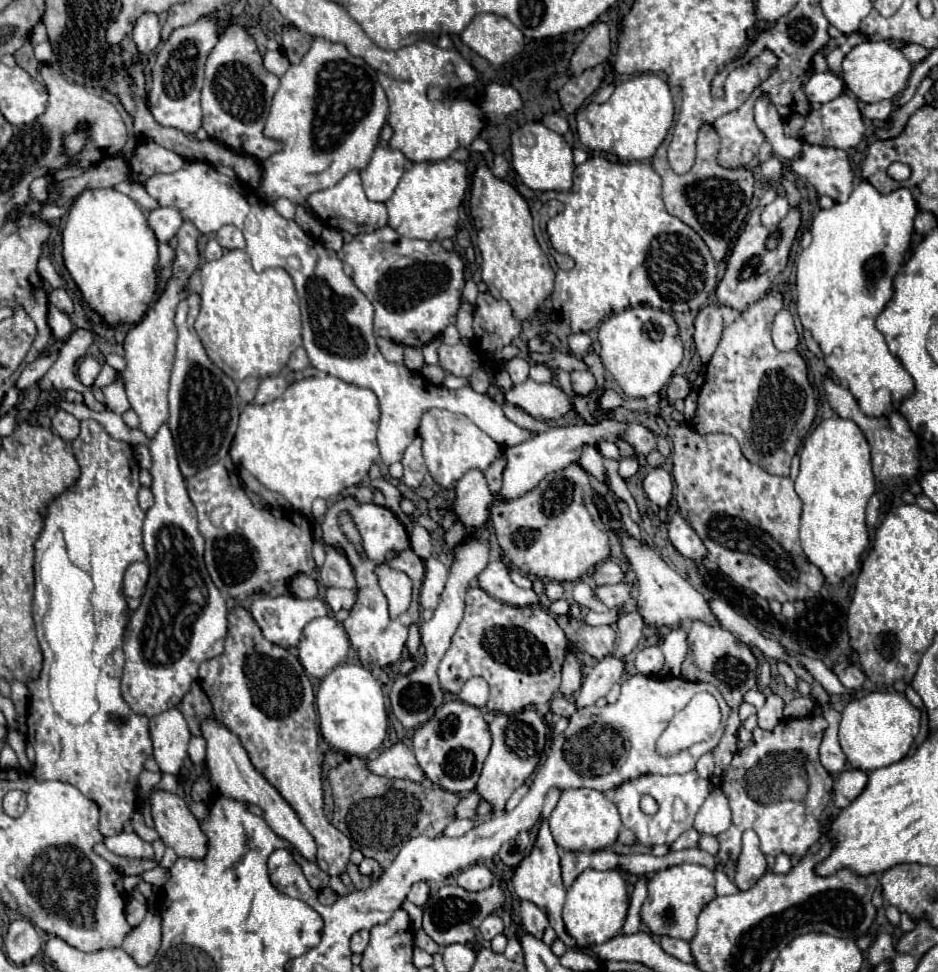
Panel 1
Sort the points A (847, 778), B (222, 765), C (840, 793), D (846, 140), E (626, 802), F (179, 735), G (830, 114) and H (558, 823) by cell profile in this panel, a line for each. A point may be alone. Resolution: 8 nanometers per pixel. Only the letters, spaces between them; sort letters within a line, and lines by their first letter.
A C
B
D G
E
F
H

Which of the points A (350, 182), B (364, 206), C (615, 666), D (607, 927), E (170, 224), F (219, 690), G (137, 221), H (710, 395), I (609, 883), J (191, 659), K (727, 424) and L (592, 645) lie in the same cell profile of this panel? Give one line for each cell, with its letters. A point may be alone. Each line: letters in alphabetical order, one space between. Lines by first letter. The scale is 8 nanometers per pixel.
A B
C
D I
E
F
G
H K
J
L

